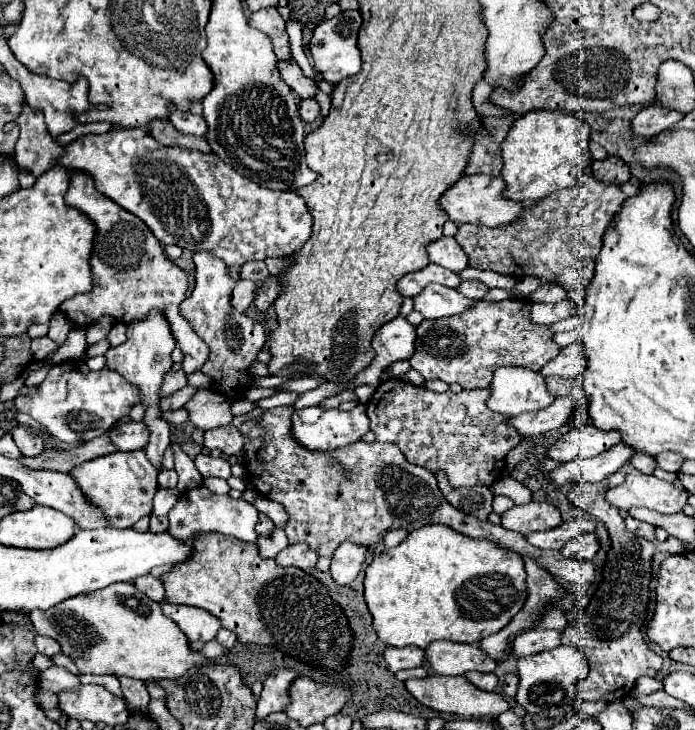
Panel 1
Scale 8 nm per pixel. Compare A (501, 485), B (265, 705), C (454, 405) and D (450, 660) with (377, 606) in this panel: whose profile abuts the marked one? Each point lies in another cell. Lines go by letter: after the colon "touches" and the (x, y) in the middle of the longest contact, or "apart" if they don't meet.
A: apart
B: apart
C: apart
D: touches (450, 641)

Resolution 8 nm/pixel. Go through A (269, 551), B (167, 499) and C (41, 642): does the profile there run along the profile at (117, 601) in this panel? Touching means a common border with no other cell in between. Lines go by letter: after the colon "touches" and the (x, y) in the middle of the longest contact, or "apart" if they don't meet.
A: apart
B: apart
C: touches (52, 639)

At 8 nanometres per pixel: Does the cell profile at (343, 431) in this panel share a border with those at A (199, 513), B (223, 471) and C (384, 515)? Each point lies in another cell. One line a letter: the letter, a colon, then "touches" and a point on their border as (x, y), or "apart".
A: apart
B: apart
C: touches (315, 449)

